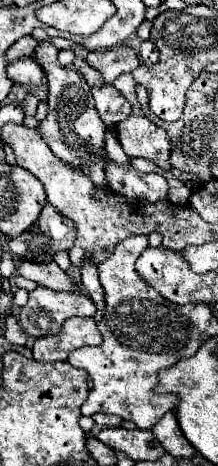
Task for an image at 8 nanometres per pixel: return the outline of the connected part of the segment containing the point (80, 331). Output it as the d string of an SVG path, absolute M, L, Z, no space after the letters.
M72 317L58 335L36 339L32 353L34 359L42 363L64 361L74 349L84 345L102 345L102 335L92 317Z

